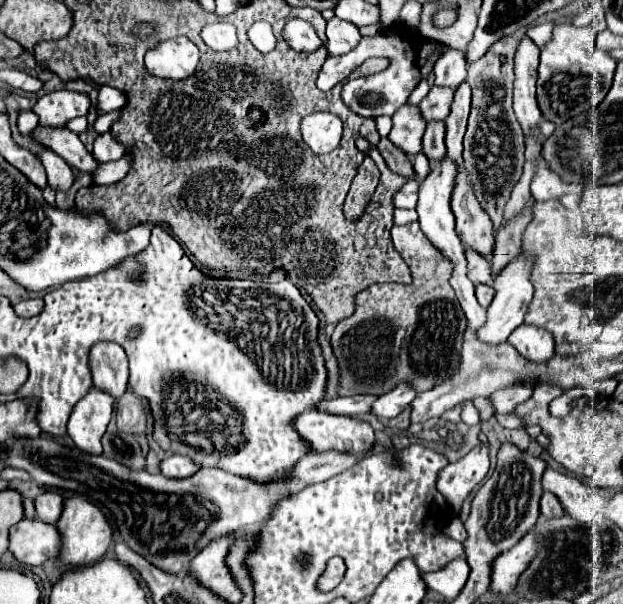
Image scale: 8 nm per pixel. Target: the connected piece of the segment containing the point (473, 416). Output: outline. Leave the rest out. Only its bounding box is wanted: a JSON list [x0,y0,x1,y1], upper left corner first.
[461,401,481,426]

